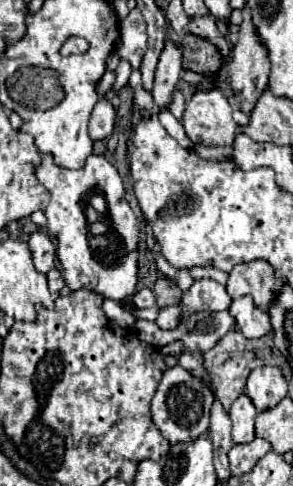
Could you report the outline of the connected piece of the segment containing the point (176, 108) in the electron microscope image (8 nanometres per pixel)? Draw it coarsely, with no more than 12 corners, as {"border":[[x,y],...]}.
{"border":[[181,91],[173,93],[173,101],[169,105],[177,119],[181,119],[185,111],[185,99]]}

